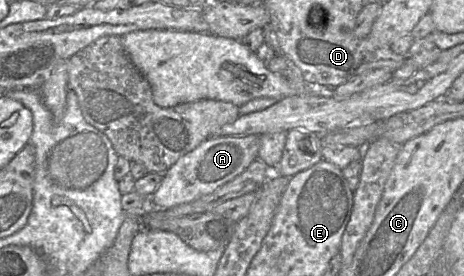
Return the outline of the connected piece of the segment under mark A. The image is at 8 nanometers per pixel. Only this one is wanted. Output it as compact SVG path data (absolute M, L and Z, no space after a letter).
M259 135L211 137L180 157L164 173L157 190L147 198L151 198L154 208L168 209L211 194L240 175L257 159L259 147Z

